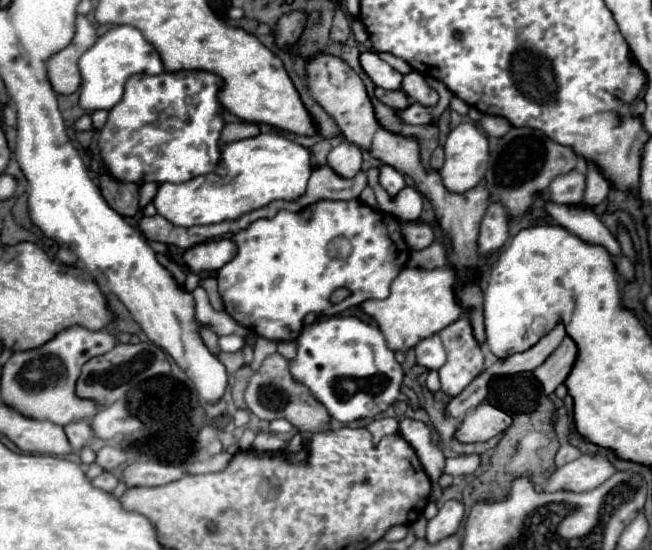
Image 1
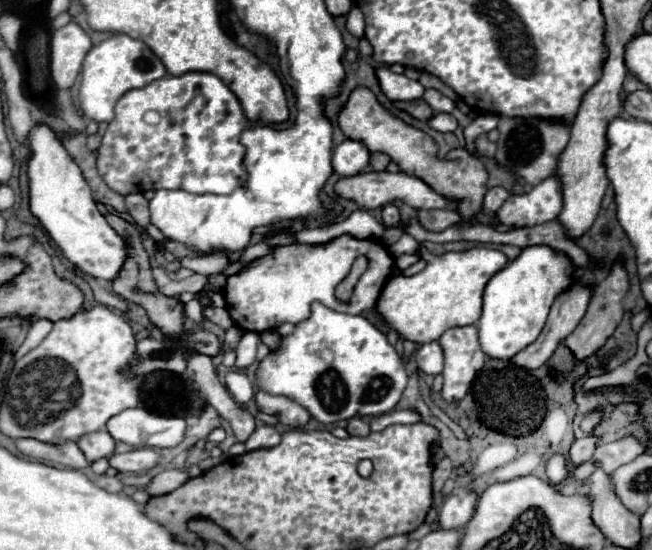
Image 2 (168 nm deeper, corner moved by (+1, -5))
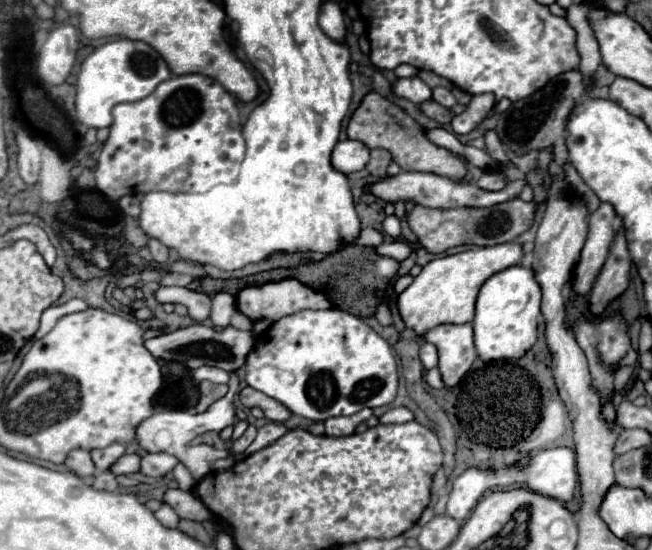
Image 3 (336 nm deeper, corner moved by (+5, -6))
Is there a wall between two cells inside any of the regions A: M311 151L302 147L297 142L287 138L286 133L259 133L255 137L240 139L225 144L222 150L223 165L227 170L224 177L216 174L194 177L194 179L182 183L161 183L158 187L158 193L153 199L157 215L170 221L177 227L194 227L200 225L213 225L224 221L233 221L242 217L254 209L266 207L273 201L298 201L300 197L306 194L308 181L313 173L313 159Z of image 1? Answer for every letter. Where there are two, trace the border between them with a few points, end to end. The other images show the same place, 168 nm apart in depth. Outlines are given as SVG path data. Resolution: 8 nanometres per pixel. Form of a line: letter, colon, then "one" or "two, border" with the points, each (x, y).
A: one

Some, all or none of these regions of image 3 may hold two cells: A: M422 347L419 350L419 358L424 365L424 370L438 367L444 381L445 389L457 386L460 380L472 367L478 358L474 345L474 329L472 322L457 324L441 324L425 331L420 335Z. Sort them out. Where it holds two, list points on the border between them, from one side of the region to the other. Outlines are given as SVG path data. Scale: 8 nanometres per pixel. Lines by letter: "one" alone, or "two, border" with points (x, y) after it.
A: two, border (421, 342), (428, 341), (436, 349), (438, 366)

